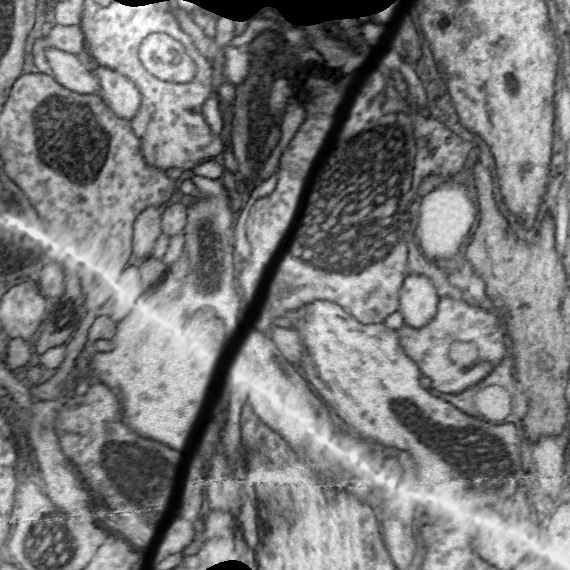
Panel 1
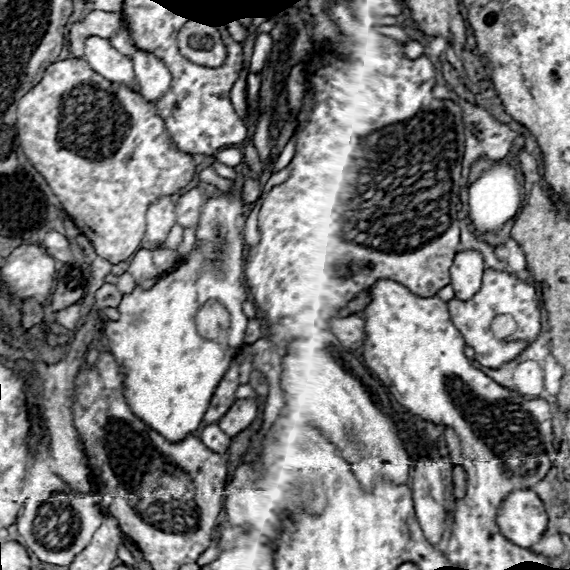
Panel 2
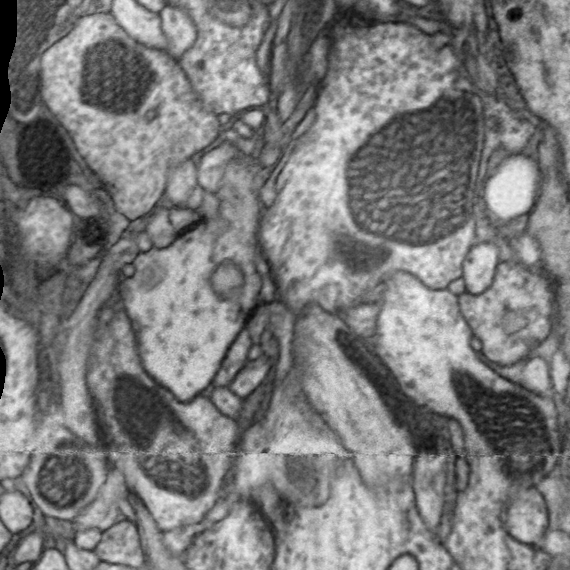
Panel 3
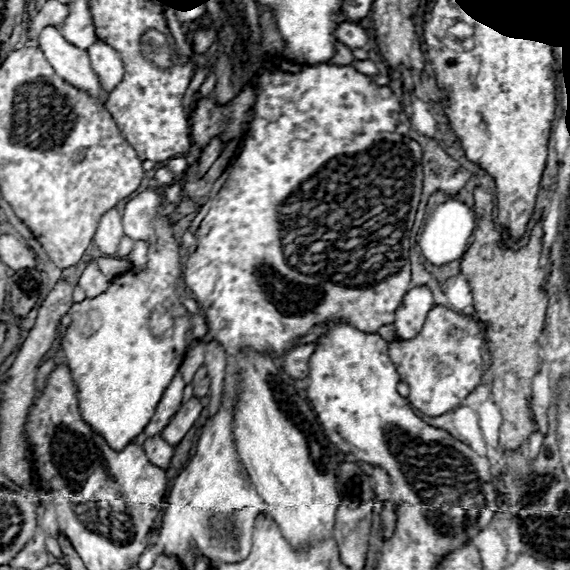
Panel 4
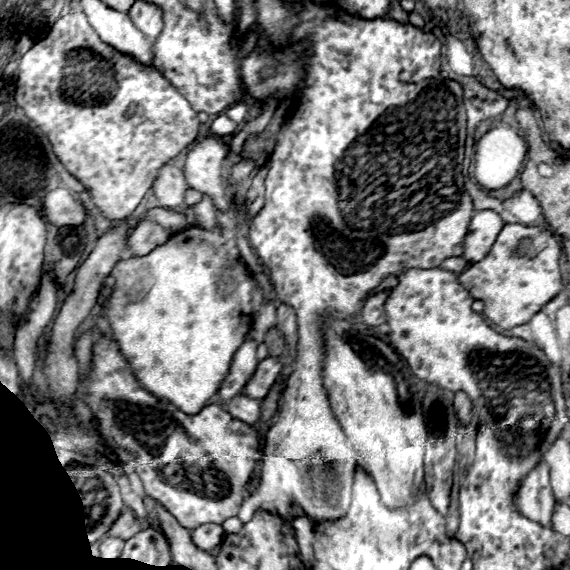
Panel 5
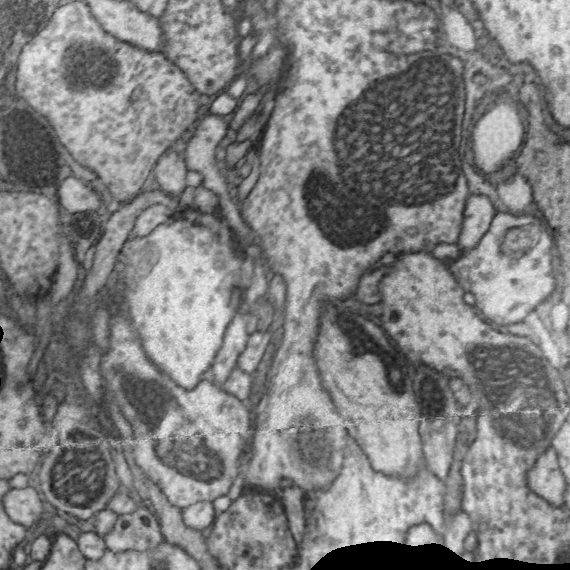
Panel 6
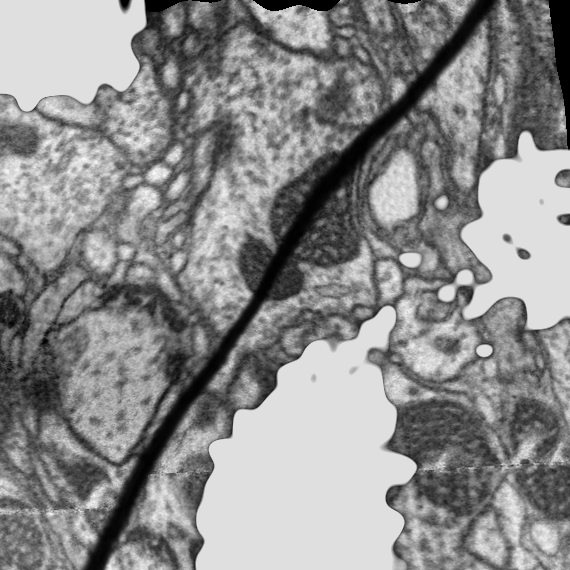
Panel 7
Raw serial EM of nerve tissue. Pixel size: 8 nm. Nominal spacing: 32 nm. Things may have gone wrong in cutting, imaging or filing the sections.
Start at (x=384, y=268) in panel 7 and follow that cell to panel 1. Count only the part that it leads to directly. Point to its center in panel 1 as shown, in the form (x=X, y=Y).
(x=418, y=296)

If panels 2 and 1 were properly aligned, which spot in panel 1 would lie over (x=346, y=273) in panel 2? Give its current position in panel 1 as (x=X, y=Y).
(x=291, y=288)

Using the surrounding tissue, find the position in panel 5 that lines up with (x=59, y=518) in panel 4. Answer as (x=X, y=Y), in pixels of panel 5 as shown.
(x=144, y=484)

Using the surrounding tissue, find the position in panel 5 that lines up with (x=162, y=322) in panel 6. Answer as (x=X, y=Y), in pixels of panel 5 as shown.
(x=157, y=350)

